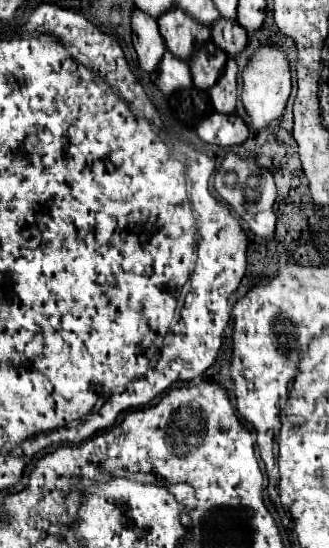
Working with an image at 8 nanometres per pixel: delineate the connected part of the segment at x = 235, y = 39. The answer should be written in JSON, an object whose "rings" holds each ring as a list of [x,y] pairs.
{"rings":[[[219,17],[211,25],[211,37],[215,45],[219,45],[231,57],[247,45],[247,31],[237,23],[237,19]]]}

